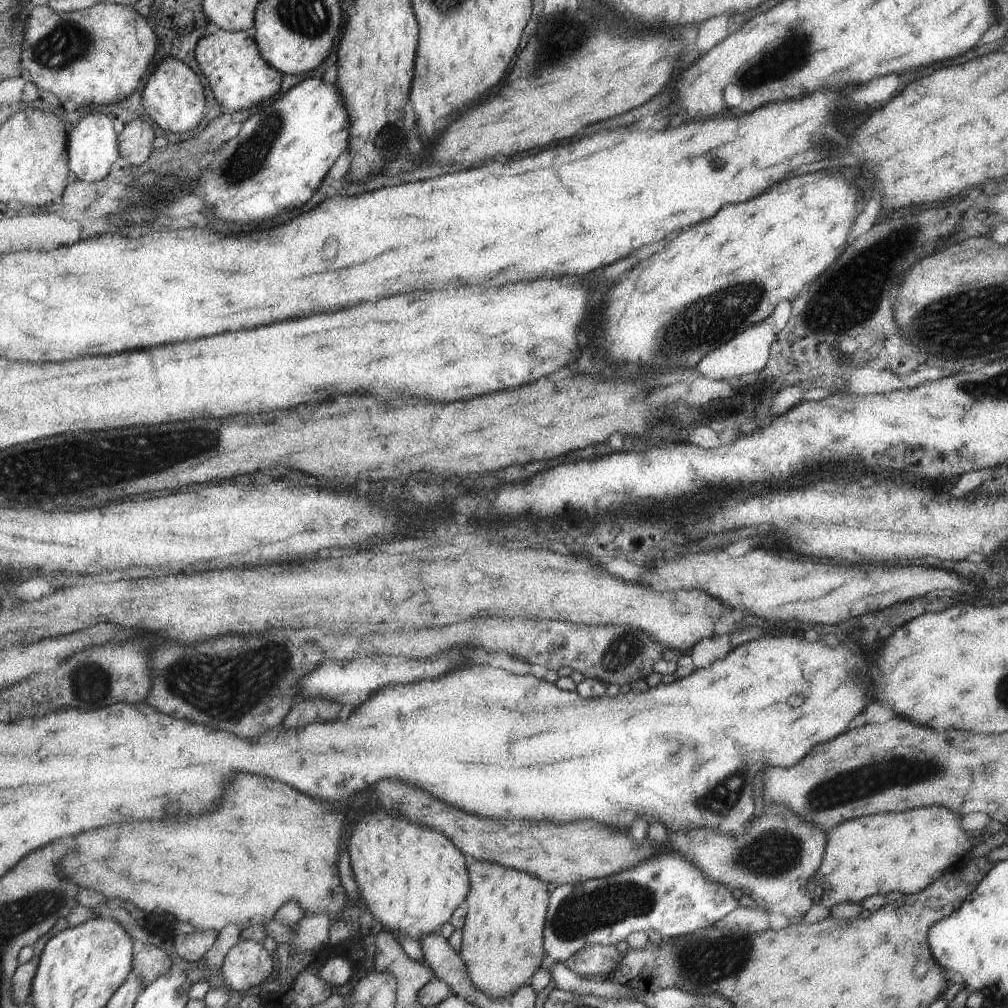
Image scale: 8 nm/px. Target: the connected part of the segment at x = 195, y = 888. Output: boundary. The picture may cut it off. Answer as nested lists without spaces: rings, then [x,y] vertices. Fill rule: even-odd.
[[[237,774],[231,784],[225,788],[225,798],[221,802],[221,806],[217,806],[213,812],[205,812],[197,818],[189,818],[183,822],[163,822],[163,820],[143,820],[143,822],[123,822],[123,824],[111,824],[111,826],[103,826],[97,830],[87,830],[83,834],[75,836],[77,842],[77,850],[69,852],[67,856],[63,856],[63,876],[65,878],[73,878],[73,882],[81,888],[81,890],[97,890],[101,894],[105,894],[109,900],[125,900],[129,904],[137,904],[137,908],[145,910],[145,914],[171,914],[177,918],[177,922],[189,922],[195,930],[199,932],[207,932],[207,930],[223,930],[229,924],[241,924],[243,930],[247,926],[253,924],[261,924],[265,926],[271,918],[275,918],[275,914],[279,912],[279,908],[283,908],[285,902],[289,900],[297,900],[303,904],[307,914],[323,914],[323,912],[331,912],[333,918],[337,918],[339,914],[343,914],[345,906],[347,906],[347,892],[341,884],[341,878],[337,874],[337,862],[339,862],[339,844],[341,844],[341,832],[343,832],[343,824],[345,824],[345,810],[339,810],[333,804],[321,802],[317,798],[311,798],[307,794],[301,794],[299,790],[295,790],[289,784],[283,784],[279,780],[271,780],[265,776],[253,776],[253,774]]]

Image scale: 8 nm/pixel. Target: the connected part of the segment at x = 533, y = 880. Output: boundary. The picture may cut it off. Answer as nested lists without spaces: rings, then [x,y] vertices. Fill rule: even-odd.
[[[477,860],[469,870],[469,914],[463,928],[463,946],[459,952],[469,964],[473,982],[495,1000],[503,1000],[521,990],[543,968],[543,960],[547,958],[545,932],[551,896],[547,882],[531,872]]]

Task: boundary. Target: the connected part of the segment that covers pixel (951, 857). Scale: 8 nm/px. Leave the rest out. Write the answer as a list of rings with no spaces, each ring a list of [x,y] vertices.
[[[929,806],[901,814],[861,816],[839,824],[839,828],[835,826],[823,850],[823,864],[813,876],[813,904],[829,910],[839,902],[859,902],[869,894],[887,894],[893,890],[901,894],[921,892],[943,876],[943,872],[967,866],[971,860],[971,838],[965,834],[961,818],[963,814],[949,808]]]

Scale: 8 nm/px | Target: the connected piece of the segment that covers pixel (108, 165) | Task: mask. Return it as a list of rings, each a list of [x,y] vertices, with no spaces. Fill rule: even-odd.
[[[91,110],[87,118],[83,118],[71,132],[71,170],[77,174],[79,180],[89,184],[99,184],[109,178],[113,164],[123,156],[121,142],[119,142],[113,118],[99,114],[97,110]]]

